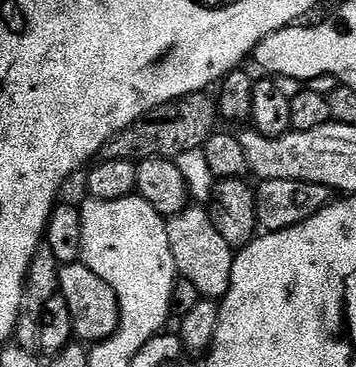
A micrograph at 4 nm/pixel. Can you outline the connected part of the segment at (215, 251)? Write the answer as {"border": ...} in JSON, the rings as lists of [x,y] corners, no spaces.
{"border":[[[191,204],[180,214],[166,219],[169,232],[169,248],[173,252],[175,269],[193,288],[197,288],[200,299],[221,300],[229,292],[229,280],[233,276],[233,260],[236,251],[217,232],[210,213],[202,205]]]}

